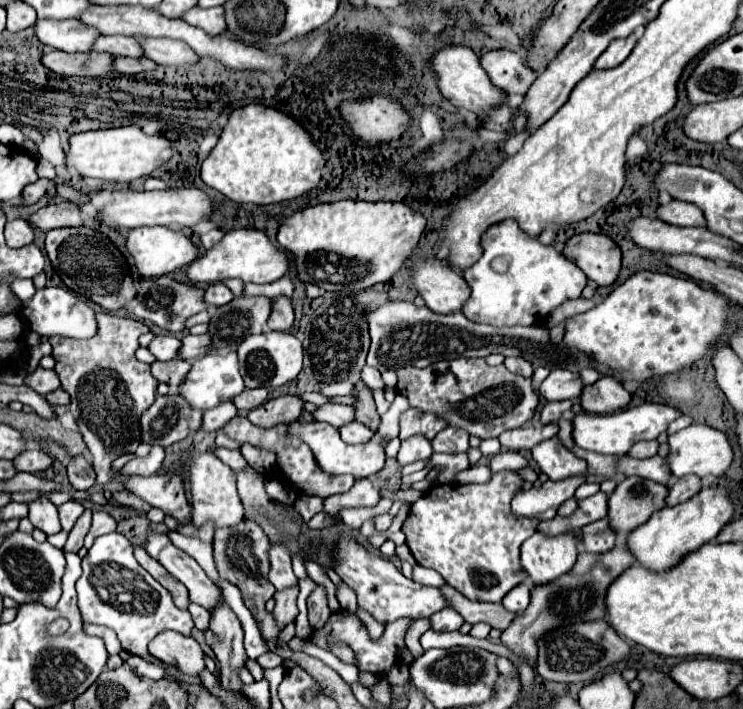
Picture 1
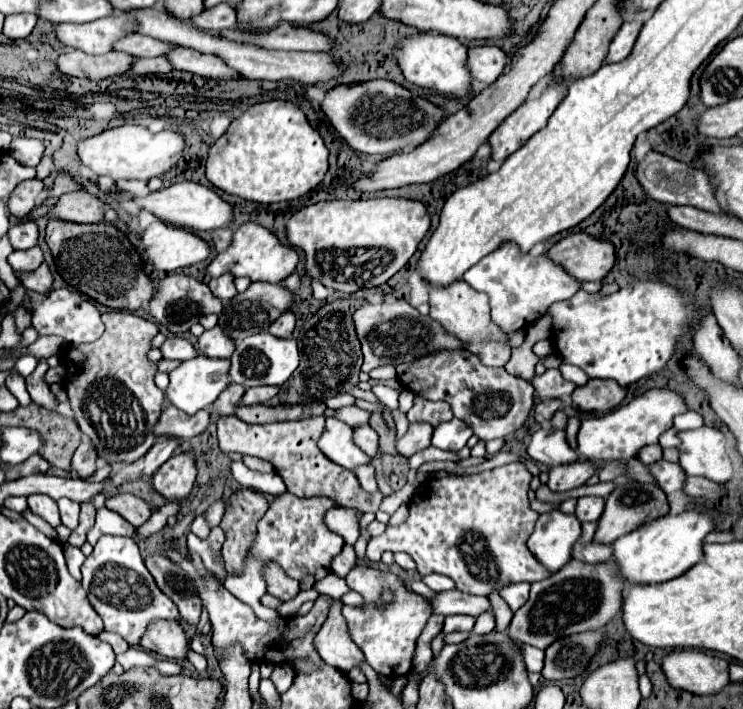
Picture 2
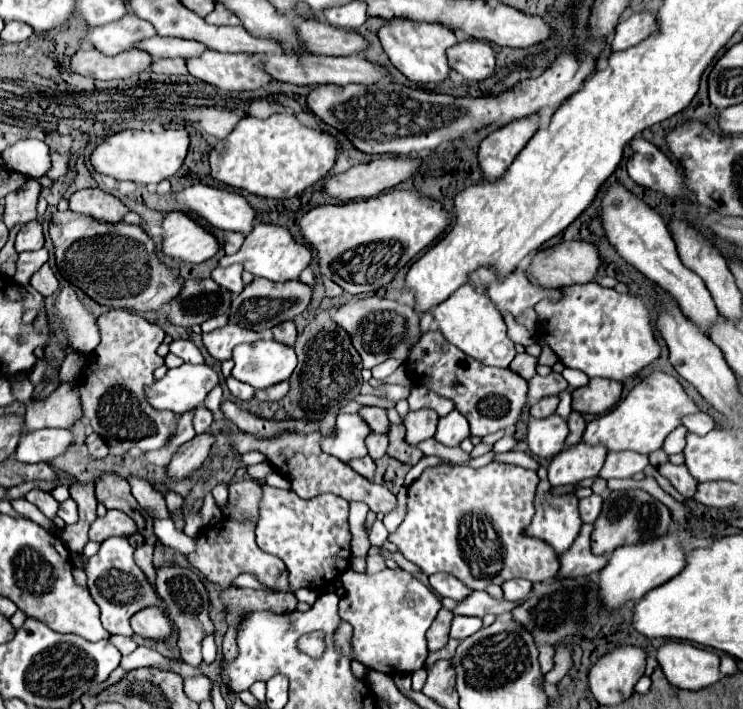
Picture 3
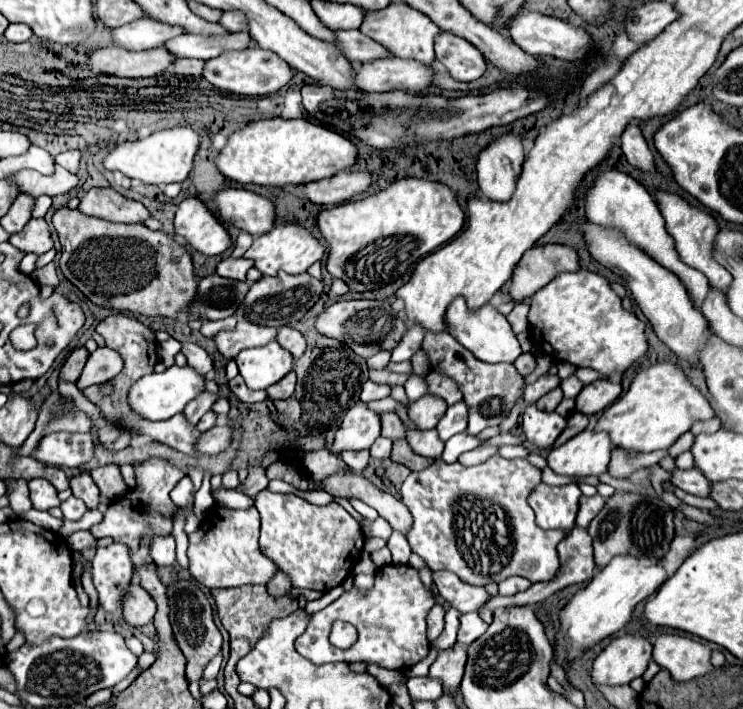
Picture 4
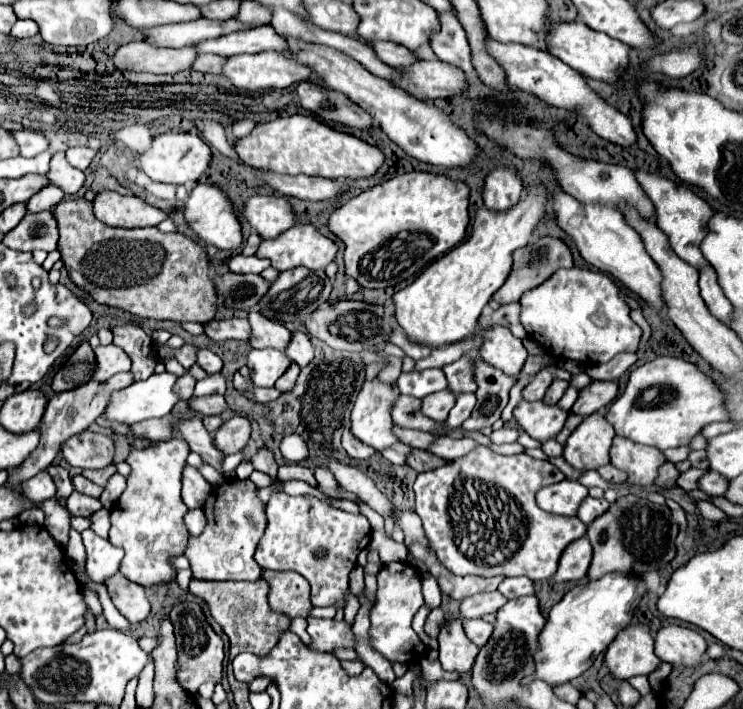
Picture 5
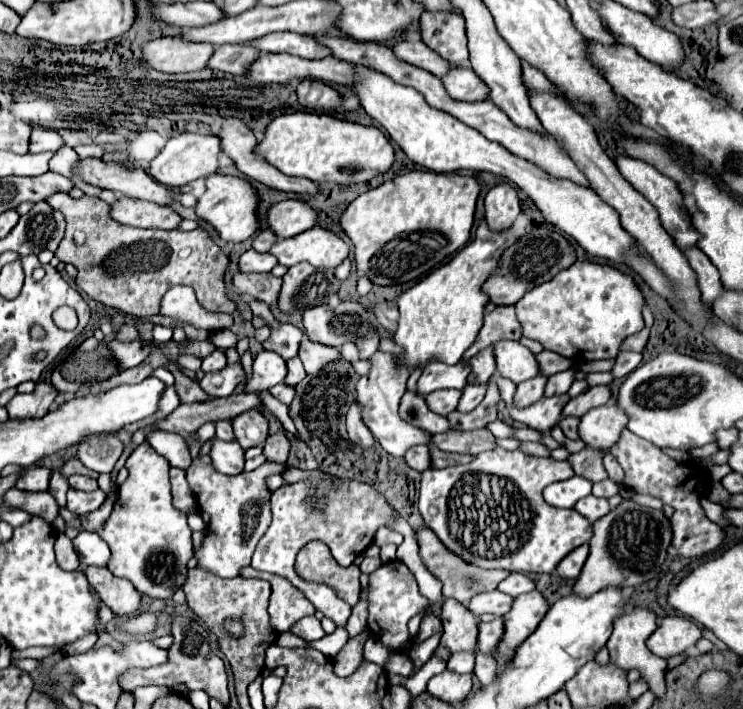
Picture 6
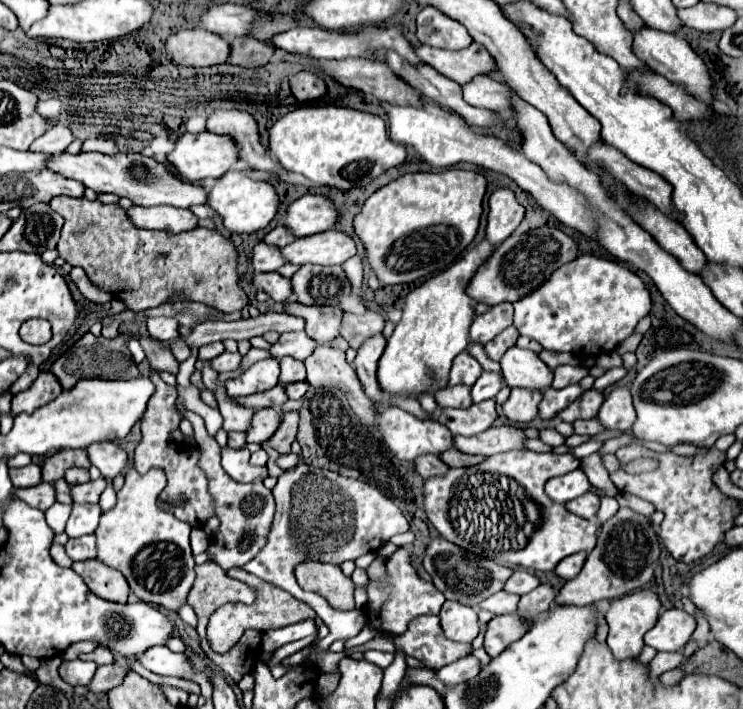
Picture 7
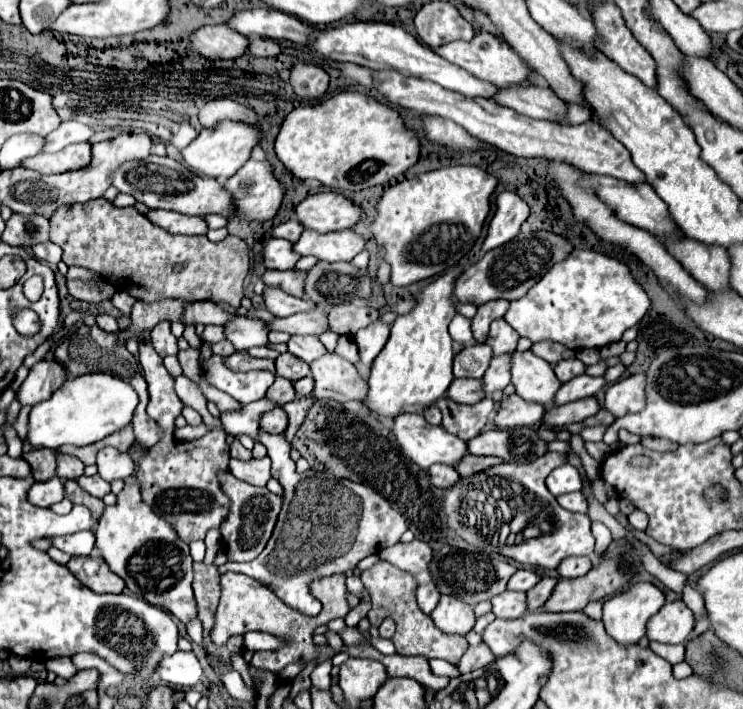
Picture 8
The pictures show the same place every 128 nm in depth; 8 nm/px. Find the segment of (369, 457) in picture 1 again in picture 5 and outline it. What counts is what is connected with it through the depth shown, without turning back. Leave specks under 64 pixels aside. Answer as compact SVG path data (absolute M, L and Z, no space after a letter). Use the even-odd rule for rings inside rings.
M366 380L356 396L352 408L352 432L364 444L376 450L390 448L398 442L392 432L392 406L398 400L398 388L384 384L382 380Z

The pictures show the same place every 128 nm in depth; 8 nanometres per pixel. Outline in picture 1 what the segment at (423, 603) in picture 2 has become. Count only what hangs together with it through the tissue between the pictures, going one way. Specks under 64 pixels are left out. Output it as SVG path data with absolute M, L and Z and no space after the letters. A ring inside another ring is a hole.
M340 610L340 612L334 612L330 616L332 638L336 642L346 642L356 652L358 668L366 670L366 672L372 672L372 674L384 674L384 672L388 672L392 668L394 662L398 662L398 654L406 646L404 644L404 636L406 636L410 624L412 624L412 620L408 620L408 618L402 618L402 620L396 620L396 622L388 622L384 632L382 632L382 636L378 640L372 640L370 634L368 634L368 628L358 620L356 614L352 614L348 610Z

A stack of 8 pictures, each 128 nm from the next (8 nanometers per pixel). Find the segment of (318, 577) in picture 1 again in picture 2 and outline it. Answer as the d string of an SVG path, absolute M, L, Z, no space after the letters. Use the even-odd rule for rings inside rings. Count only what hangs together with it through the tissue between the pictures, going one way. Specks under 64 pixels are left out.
M334 600L328 620L324 622L322 630L316 636L316 650L320 652L326 664L342 672L350 672L354 666L364 662L364 654L352 642L346 620L340 610L342 610L342 602Z

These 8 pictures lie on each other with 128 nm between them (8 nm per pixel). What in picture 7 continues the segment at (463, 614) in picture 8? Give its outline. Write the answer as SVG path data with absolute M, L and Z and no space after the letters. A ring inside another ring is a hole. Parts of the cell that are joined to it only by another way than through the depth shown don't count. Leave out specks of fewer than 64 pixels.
M446 600L438 616L446 638L454 642L472 642L478 636L480 624L474 608Z

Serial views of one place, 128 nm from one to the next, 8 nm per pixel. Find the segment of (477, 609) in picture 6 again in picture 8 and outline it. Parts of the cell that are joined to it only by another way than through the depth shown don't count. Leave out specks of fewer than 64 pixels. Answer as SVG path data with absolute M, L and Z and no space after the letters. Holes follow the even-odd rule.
M502 592L492 598L492 612L502 620L514 620L528 612L526 594L524 592Z

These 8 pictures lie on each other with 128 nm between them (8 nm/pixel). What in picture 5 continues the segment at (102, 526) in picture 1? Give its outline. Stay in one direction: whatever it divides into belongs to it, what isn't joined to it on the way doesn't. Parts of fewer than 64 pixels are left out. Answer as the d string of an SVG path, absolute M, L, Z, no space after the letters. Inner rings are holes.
M172 438L168 442L156 442L148 448L134 448L126 460L132 466L132 471L126 481L126 490L117 502L118 506L110 512L112 528L108 542L124 550L120 572L144 588L168 584L176 578L172 558L184 554L190 538L184 524L184 514L188 508L180 498L180 478L188 454L188 444L184 444L180 438Z

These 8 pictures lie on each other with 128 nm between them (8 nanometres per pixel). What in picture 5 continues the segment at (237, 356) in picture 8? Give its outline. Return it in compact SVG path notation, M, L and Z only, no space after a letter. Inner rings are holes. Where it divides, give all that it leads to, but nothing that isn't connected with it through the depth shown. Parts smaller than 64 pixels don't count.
M198 350L198 360L196 360L207 374L214 374L222 370L222 360L212 352L212 350Z

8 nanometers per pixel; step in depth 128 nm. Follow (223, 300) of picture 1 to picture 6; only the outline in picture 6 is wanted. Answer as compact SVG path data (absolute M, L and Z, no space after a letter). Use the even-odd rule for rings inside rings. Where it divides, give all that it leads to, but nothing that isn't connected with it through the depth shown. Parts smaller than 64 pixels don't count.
M248 250L240 256L240 272L270 272L274 266L278 264L278 260L272 254L260 254L256 250Z

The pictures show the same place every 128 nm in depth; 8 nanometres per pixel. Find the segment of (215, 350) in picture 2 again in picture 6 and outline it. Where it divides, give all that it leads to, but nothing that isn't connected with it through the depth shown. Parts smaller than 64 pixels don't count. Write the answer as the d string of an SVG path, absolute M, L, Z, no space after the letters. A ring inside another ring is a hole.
M252 300L252 302L250 302L250 308L252 308L252 312L254 312L254 314L262 316L262 318L266 320L266 324L268 324L268 326L274 326L274 316L272 316L272 312L268 310L268 306L266 306L264 302ZM280 324L278 328L272 328L272 336L264 342L264 348L280 354L284 360L290 360L298 354L302 338L304 332L300 328L292 324Z

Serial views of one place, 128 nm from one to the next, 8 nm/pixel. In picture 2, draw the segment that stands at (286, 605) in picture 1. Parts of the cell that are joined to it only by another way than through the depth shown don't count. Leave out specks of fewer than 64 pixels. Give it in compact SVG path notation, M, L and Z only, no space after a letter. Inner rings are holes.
M266 560L264 566L262 566L262 576L266 580L266 590L268 594L280 598L282 602L294 598L298 592L300 592L300 586L296 580L292 580L290 576L284 576L284 570L272 562L272 560Z

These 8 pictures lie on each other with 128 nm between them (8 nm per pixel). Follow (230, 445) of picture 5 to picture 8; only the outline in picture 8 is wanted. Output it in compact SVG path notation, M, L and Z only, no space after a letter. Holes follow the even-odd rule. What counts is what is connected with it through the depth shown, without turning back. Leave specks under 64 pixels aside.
M280 406L262 414L262 418L260 418L260 428L268 434L282 434L286 430L286 426L288 426L288 416Z

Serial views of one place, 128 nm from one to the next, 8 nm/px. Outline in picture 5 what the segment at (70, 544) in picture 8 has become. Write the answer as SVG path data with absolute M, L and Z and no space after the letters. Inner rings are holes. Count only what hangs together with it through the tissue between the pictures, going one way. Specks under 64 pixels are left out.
M92 530L82 532L82 542L88 554L86 572L94 582L104 582L108 576L116 574L120 568L120 560L124 552L112 546L108 540L96 536Z

